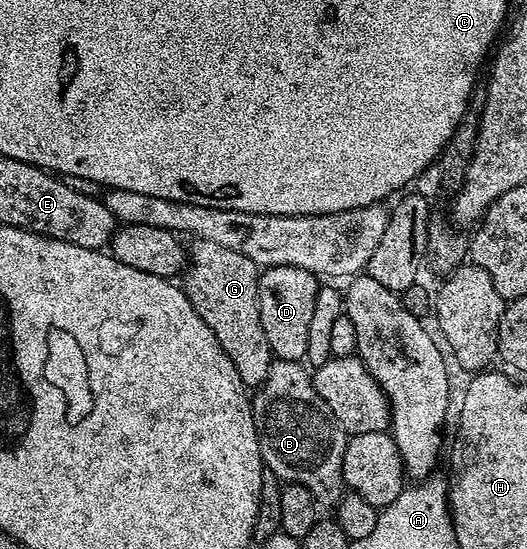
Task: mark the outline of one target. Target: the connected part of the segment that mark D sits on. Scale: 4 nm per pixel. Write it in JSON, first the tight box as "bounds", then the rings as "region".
{"bounds":[259,266,320,361],"region":[[[273,266],[260,271],[259,313],[261,314],[261,330],[265,334],[265,342],[269,342],[271,355],[275,360],[302,361],[304,359],[308,345],[309,322],[312,321],[314,303],[317,300],[320,285],[320,277],[301,266]]]}

